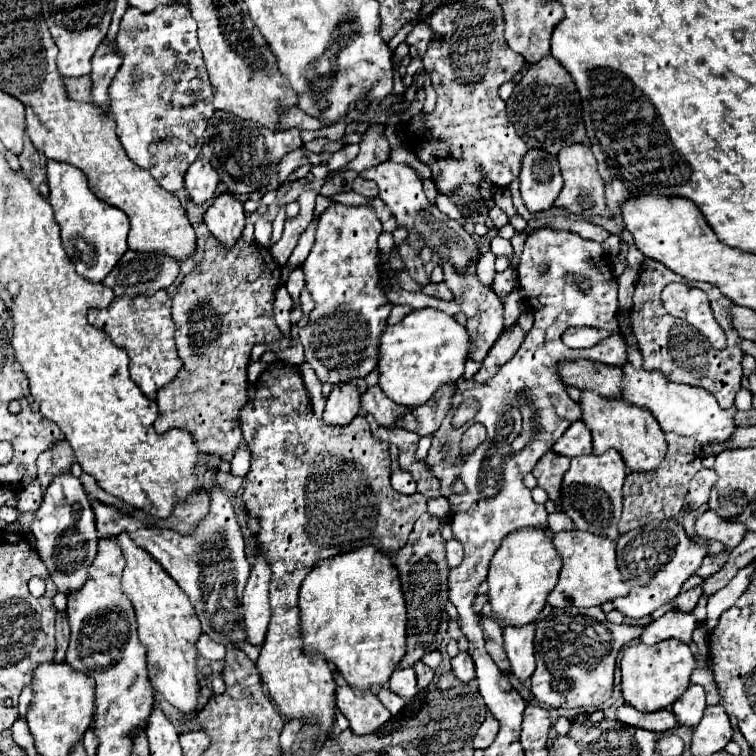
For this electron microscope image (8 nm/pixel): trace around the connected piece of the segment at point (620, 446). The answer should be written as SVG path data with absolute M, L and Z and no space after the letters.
M583 392L579 404L583 408L581 420L585 420L593 434L593 452L607 452L609 448L615 448L623 456L629 472L651 472L663 462L663 456L667 454L665 432L659 428L651 412L625 400L605 400L595 392Z

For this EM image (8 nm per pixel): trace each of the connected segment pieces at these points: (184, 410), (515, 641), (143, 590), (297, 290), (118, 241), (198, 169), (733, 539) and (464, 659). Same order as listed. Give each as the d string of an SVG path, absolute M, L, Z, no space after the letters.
M209 238L205 244L205 256L195 266L191 274L187 274L173 296L173 322L177 326L175 342L179 358L183 360L183 370L175 376L175 380L157 392L159 416L155 420L157 432L167 432L169 428L185 430L193 436L199 452L205 454L233 454L241 440L241 424L239 412L245 406L247 394L247 366L251 348L255 344L273 346L283 340L281 330L275 324L275 292L281 284L281 266L275 262L271 252L261 244L245 244L237 240L237 244L227 250L217 238Z
M527 624L523 628L503 628L503 646L507 652L507 660L511 664L511 674L521 682L527 680L535 672L535 656L533 656L533 638L535 624Z
M115 536L119 548L125 556L125 570L121 578L121 592L131 600L139 626L139 642L147 648L147 670L149 682L159 696L173 704L181 712L191 712L197 708L199 696L199 672L195 666L197 650L195 640L201 634L201 624L195 614L193 604L187 600L185 592L167 578L167 572L155 564L149 552L143 552L131 536Z
M295 268L291 270L289 278L287 278L287 292L291 294L291 300L293 300L293 308L297 308L299 304L299 296L301 296L301 290L305 286L305 276L303 276L303 270L301 268Z
M47 160L47 184L49 184L49 204L55 212L55 220L61 226L61 242L77 268L77 274L91 282L101 282L113 266L127 252L127 232L129 218L119 208L99 200L87 186L85 174L63 162Z
M197 158L185 174L185 190L195 204L205 204L215 196L219 174L211 168L211 162Z
M707 510L697 518L695 532L699 538L717 540L717 542L725 544L727 548L735 548L743 540L743 534L747 532L747 528L739 522L727 522L723 518L719 518L715 512Z
M459 652L455 658L451 658L451 668L455 678L463 684L469 684L475 678L475 664L467 652Z

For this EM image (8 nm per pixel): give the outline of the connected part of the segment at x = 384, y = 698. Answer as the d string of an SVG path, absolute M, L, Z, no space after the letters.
M381 688L379 690L379 700L381 700L381 704L385 704L387 706L387 710L391 712L391 714L397 714L403 706L405 706L405 702L403 702L403 698L399 698L395 692L391 692L389 688Z

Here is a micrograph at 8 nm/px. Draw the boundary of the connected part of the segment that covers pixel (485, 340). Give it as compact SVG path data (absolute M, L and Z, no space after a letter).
M439 262L445 270L445 284L447 288L453 292L453 300L459 304L461 312L467 316L467 332L469 332L469 338L471 338L471 350L469 350L469 360L473 362L483 362L483 358L487 356L489 348L493 346L493 342L499 338L499 334L503 332L503 304L501 300L497 298L497 294L483 286L475 274L475 268L471 264L469 272L467 274L457 274L457 270L453 268L453 264L449 262Z

